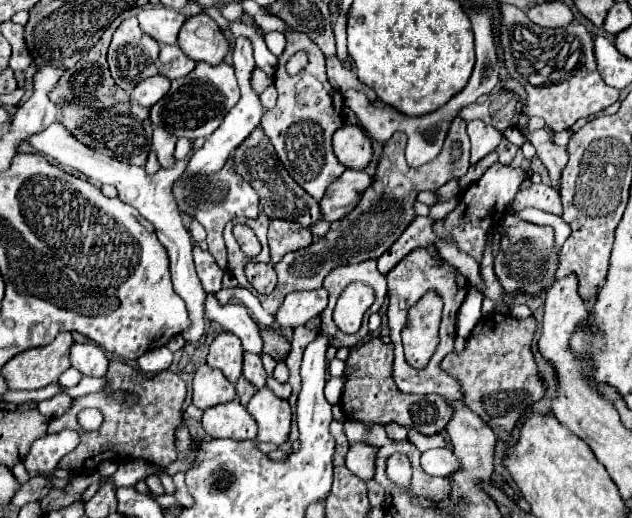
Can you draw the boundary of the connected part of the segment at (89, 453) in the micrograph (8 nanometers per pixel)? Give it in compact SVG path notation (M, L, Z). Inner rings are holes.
M118 360L110 362L106 378L108 378L108 388L104 392L100 392L96 396L78 398L74 402L74 406L64 416L50 420L48 434L60 432L64 428L82 432L80 444L70 454L66 454L58 466L64 470L70 470L70 472L94 472L102 460L144 458L144 460L154 462L162 468L168 466L170 462L174 462L176 452L174 452L172 428L176 428L176 424L180 422L182 404L186 398L184 380L170 370L154 374L154 376L144 376L136 368L132 368L124 362L118 362ZM118 388L124 388L128 394L136 392L140 396L140 404L136 408L124 408L122 400L110 400L108 394L112 390L118 390ZM92 400L96 400L98 404L96 402L92 404ZM86 406L98 406L98 410L104 414L104 422L96 432L84 432L76 420L76 414Z

